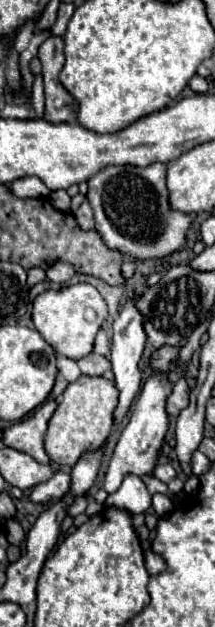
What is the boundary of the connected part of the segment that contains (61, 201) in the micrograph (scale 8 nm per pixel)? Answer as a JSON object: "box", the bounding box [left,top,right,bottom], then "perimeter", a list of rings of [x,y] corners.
{"box":[49,189,71,213],"perimeter":[[[59,189],[59,191],[53,191],[53,193],[49,195],[49,199],[51,199],[51,203],[53,203],[53,205],[55,205],[59,211],[71,213],[71,209],[69,209],[71,197],[67,195],[67,191],[63,191],[63,189]]]}

